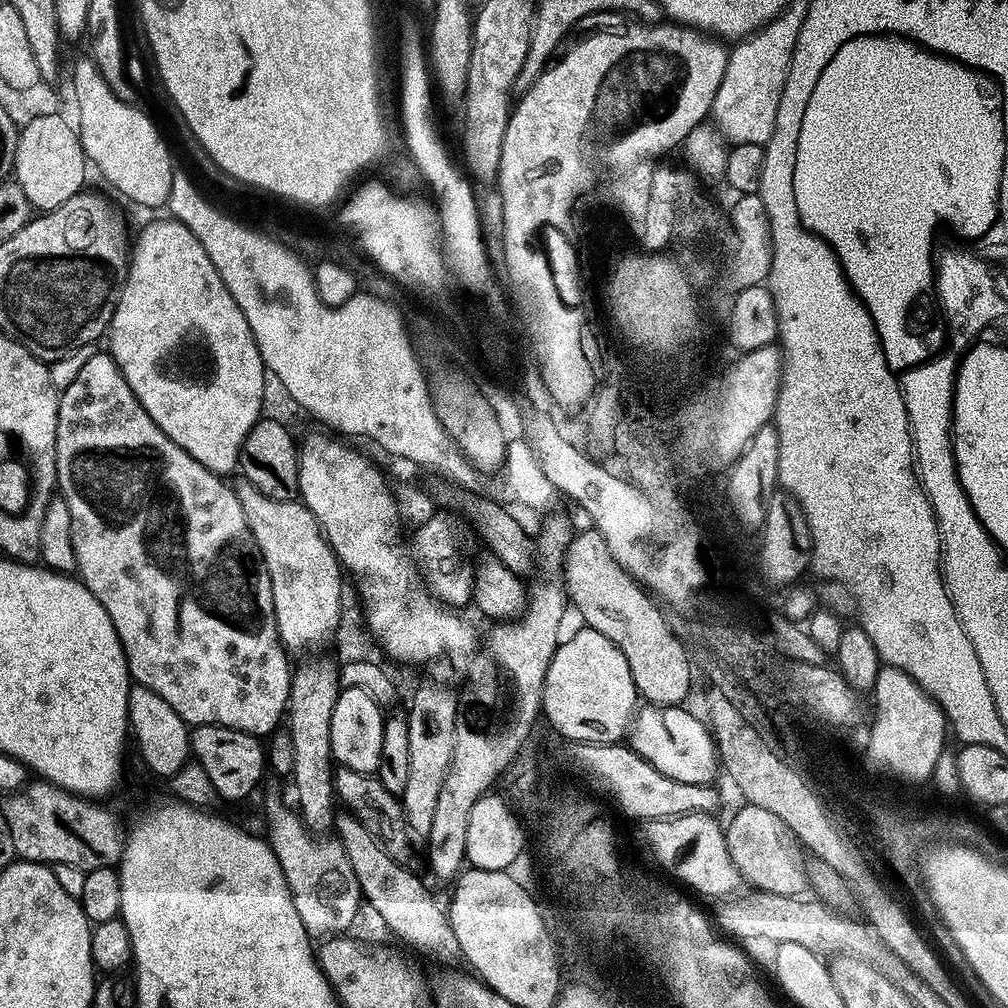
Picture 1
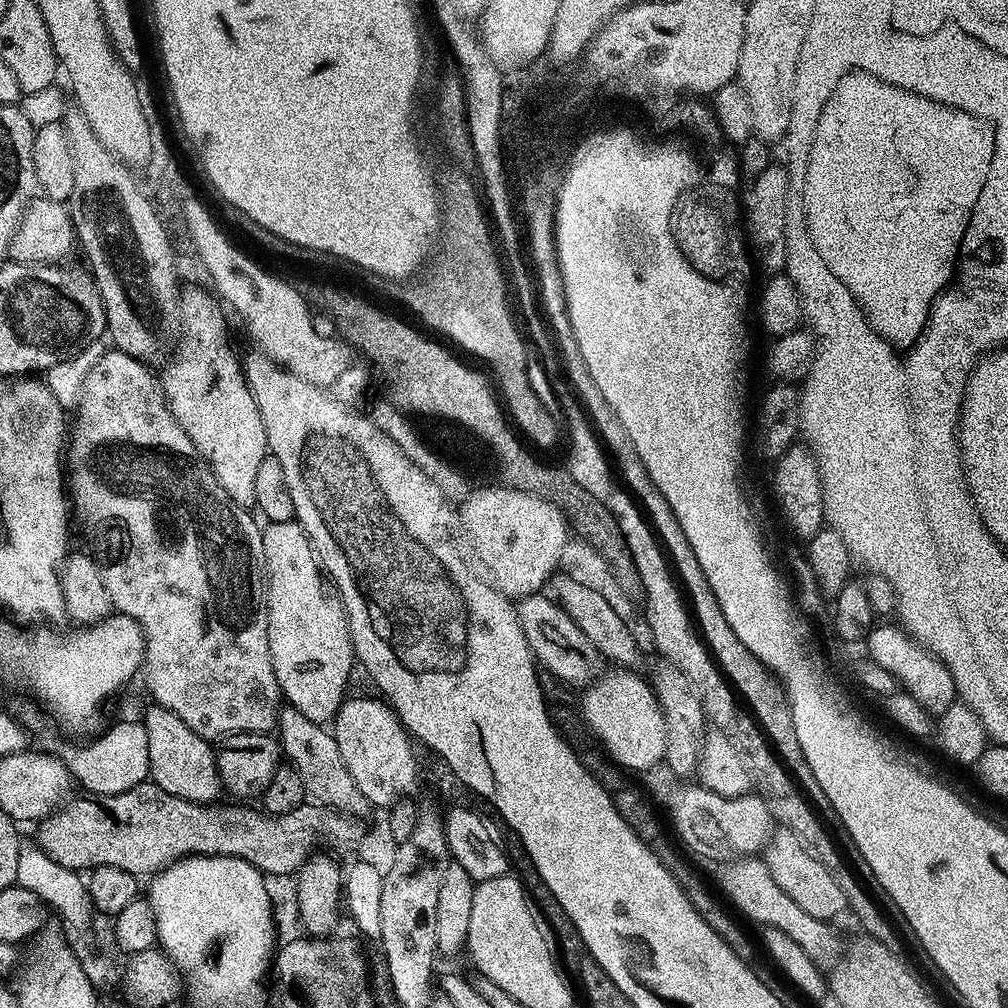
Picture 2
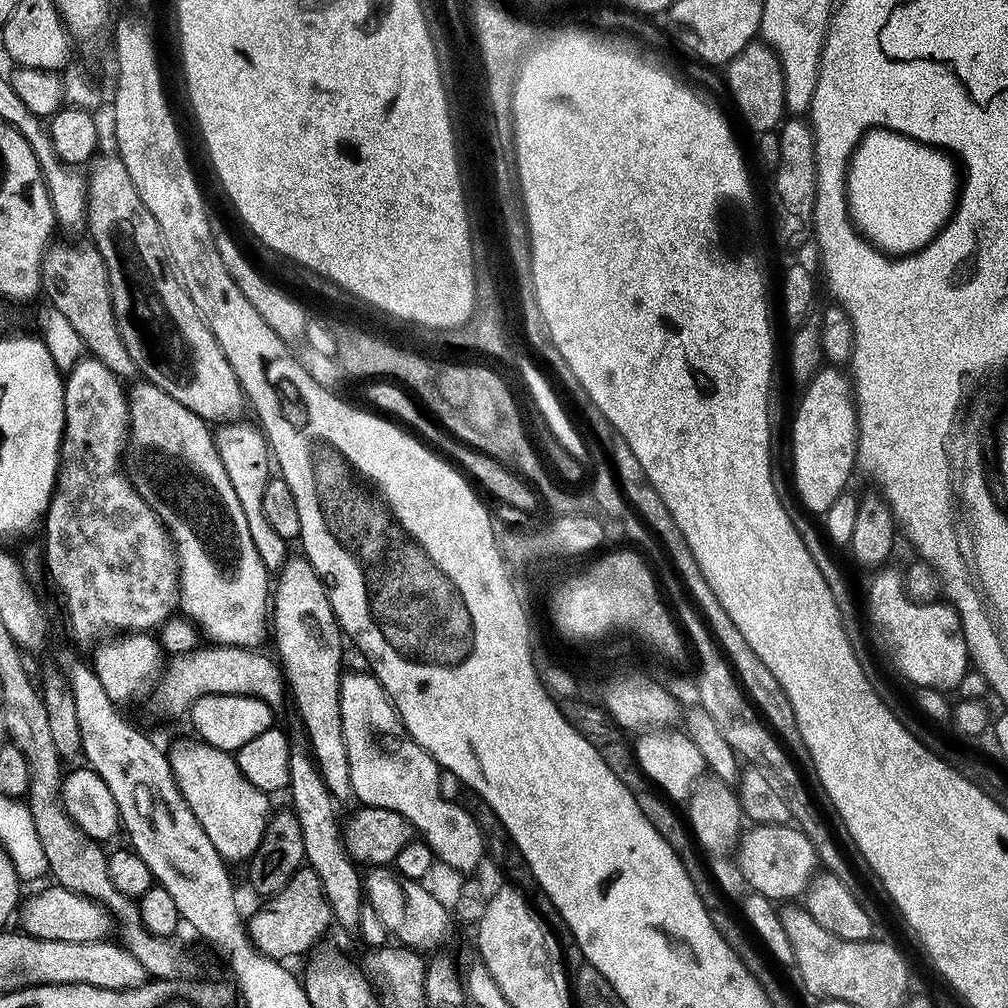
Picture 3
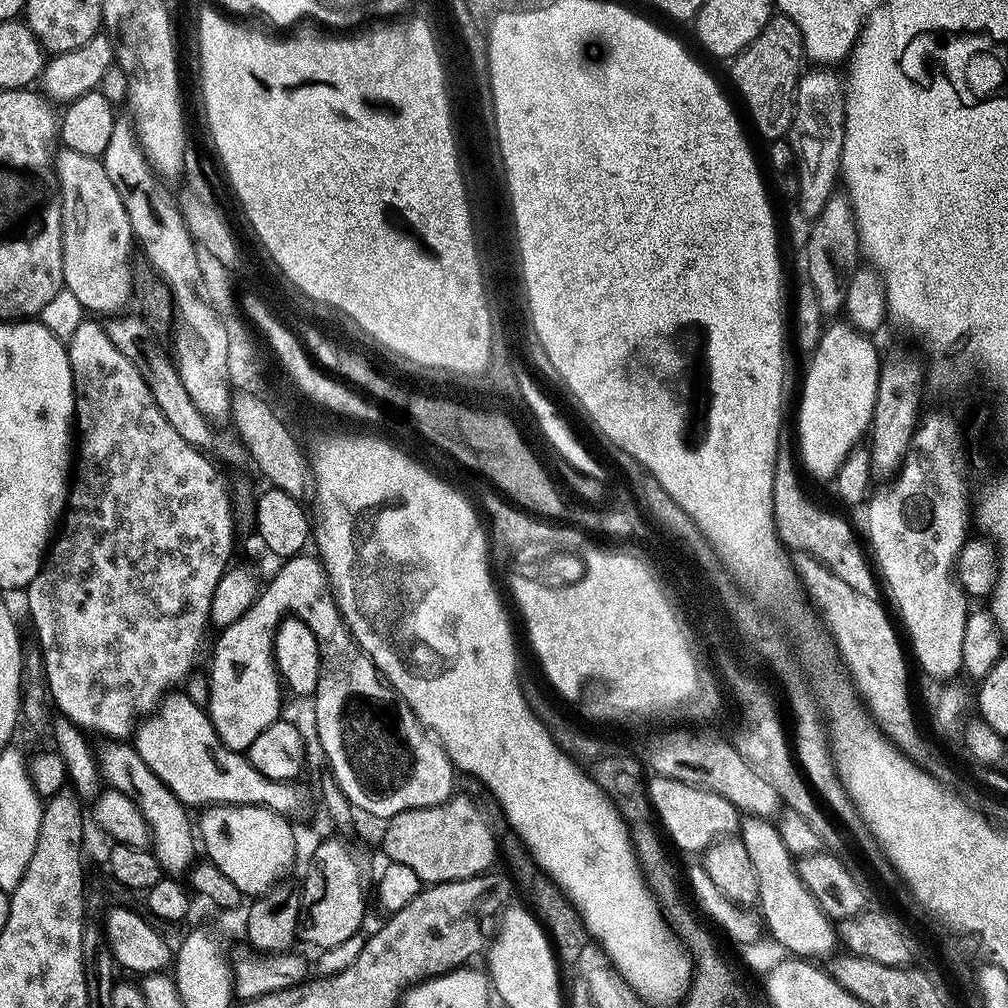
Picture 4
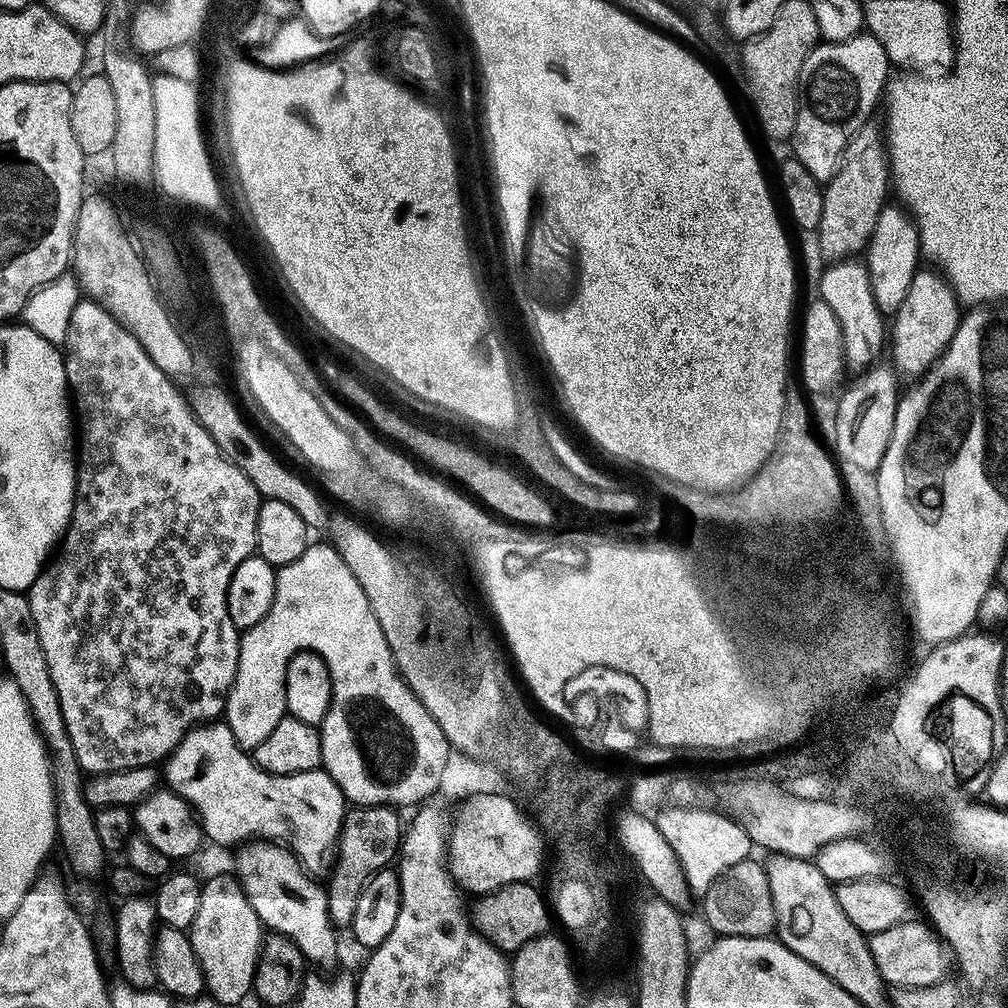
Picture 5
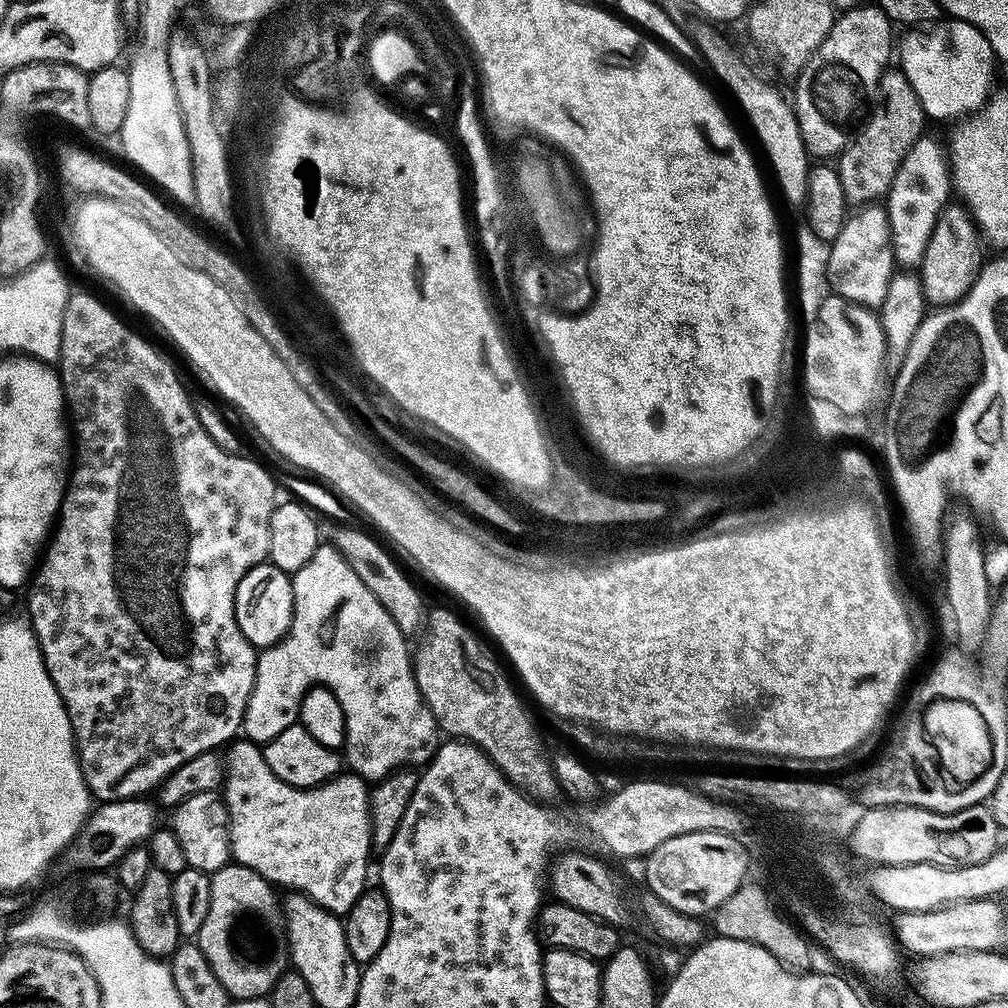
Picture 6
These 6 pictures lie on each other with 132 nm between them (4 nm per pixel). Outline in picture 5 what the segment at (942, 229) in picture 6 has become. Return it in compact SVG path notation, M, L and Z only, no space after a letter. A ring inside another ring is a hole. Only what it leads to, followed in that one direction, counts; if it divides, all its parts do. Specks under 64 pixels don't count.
M921 267L914 274L910 290L906 290L906 298L902 298L902 306L898 306L890 320L890 364L901 377L923 376L932 367L932 363L948 349L962 319L962 305L957 300L954 289L939 271L927 267Z

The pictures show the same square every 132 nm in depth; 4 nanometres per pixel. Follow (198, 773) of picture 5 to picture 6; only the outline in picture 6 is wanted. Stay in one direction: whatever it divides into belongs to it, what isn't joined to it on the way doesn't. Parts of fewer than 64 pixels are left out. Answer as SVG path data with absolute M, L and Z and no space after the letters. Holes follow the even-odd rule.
M240 738L229 743L226 748L222 799L228 808L231 859L254 870L273 886L288 888L284 890L306 896L319 908L333 912L338 917L347 916L369 883L368 859L374 855L372 815L368 809L370 788L361 776L348 775L335 776L316 788L295 788L282 782L282 778L274 778L274 770L266 766L263 751L251 740Z

